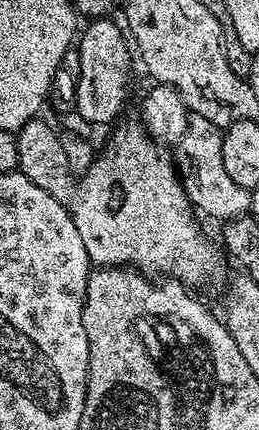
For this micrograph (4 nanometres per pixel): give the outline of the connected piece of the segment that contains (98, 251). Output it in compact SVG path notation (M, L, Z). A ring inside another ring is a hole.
M141 122L121 123L113 128L114 136L107 141L102 156L99 154L93 160L75 187L64 155L58 149L46 151L46 139L42 135L30 135L26 143L24 139L24 174L32 185L40 185L40 189L52 193L52 197L65 200L66 195L71 194L68 210L76 229L80 229L80 241L84 241L84 249L95 268L133 267L151 277L165 277L170 281L185 283L187 288L198 289L201 283L208 282L221 269L223 252L215 240L214 244L198 228L194 220L194 204L184 192L171 152L159 146L147 134Z

